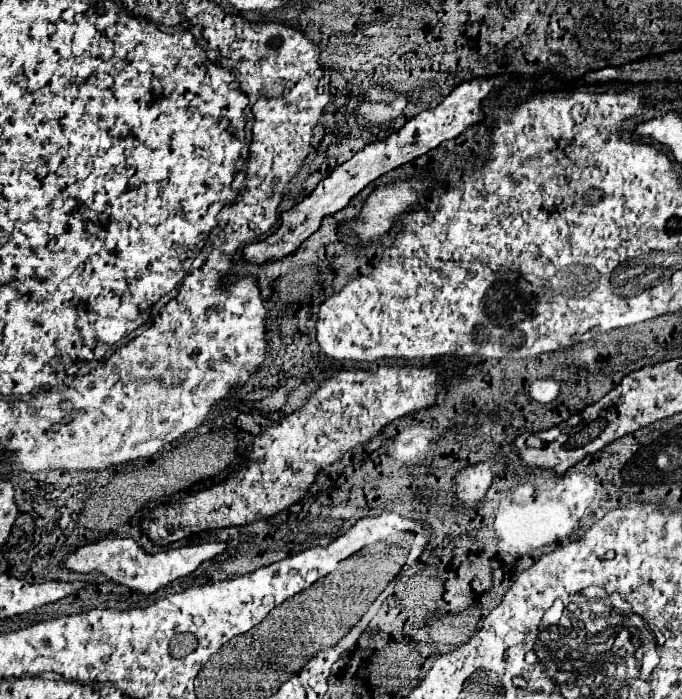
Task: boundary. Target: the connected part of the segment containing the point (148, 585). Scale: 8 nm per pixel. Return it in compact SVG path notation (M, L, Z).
M102 539L98 543L80 547L76 553L72 553L64 567L68 567L68 571L78 571L78 573L102 573L108 579L122 583L130 589L136 589L140 593L154 593L160 587L164 587L166 583L186 577L190 573L194 573L204 561L214 559L216 555L224 553L230 547L228 541L206 541L200 545L188 545L188 547L178 547L178 549L168 549L168 551L158 551L158 553L146 553L136 541L132 539Z

